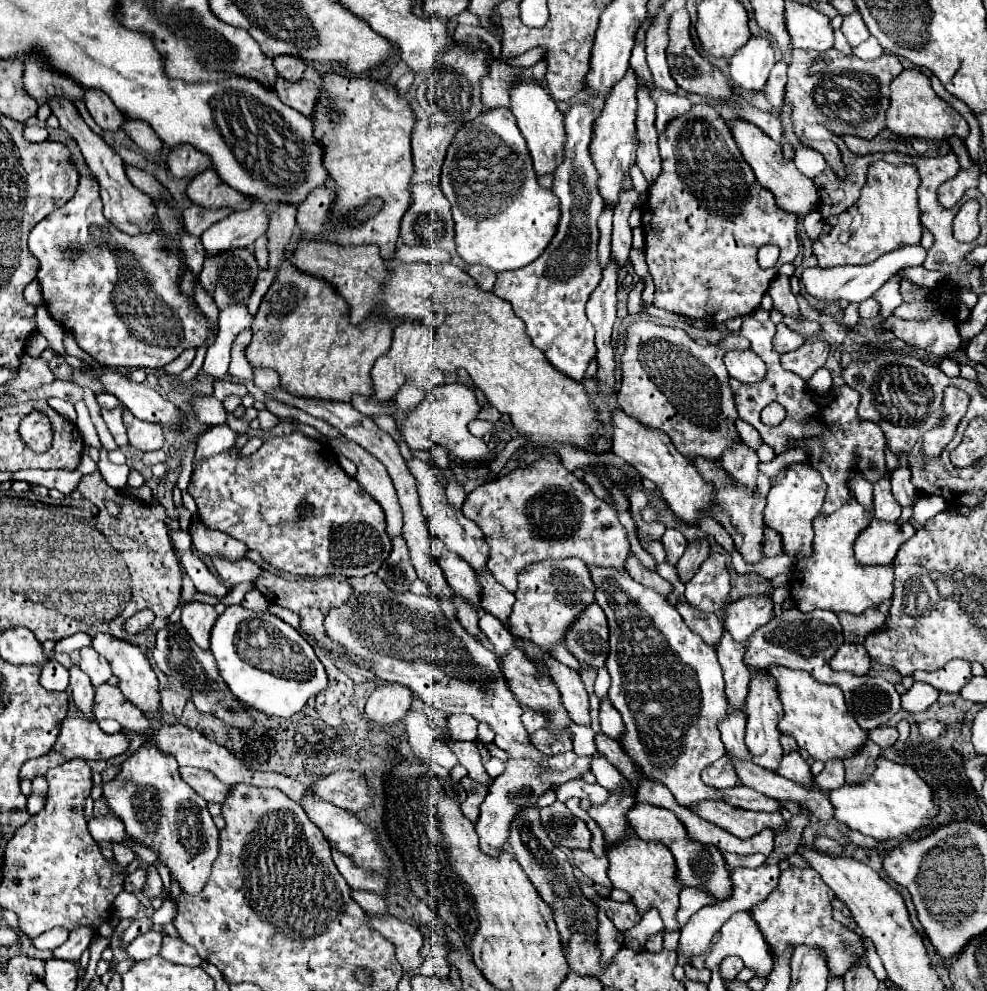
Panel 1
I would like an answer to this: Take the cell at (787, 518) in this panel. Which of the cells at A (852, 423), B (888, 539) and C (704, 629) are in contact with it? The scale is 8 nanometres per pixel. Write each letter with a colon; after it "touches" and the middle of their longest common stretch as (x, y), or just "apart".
A: touches (822, 480)
B: apart
C: apart

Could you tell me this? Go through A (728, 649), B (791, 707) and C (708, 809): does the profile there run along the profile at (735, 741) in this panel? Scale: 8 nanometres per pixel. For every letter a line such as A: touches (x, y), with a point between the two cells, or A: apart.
A: touches (736, 709)
B: apart
C: apart

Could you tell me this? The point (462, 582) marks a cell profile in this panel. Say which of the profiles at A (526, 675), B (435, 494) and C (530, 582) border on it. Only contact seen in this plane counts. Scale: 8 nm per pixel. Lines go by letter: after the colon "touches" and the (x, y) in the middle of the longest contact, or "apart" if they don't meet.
A: apart
B: touches (454, 552)
C: apart

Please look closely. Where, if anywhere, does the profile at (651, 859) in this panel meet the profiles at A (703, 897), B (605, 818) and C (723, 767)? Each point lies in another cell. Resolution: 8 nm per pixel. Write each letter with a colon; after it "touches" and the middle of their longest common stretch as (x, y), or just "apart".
A: touches (677, 908)
B: touches (622, 837)
C: apart

